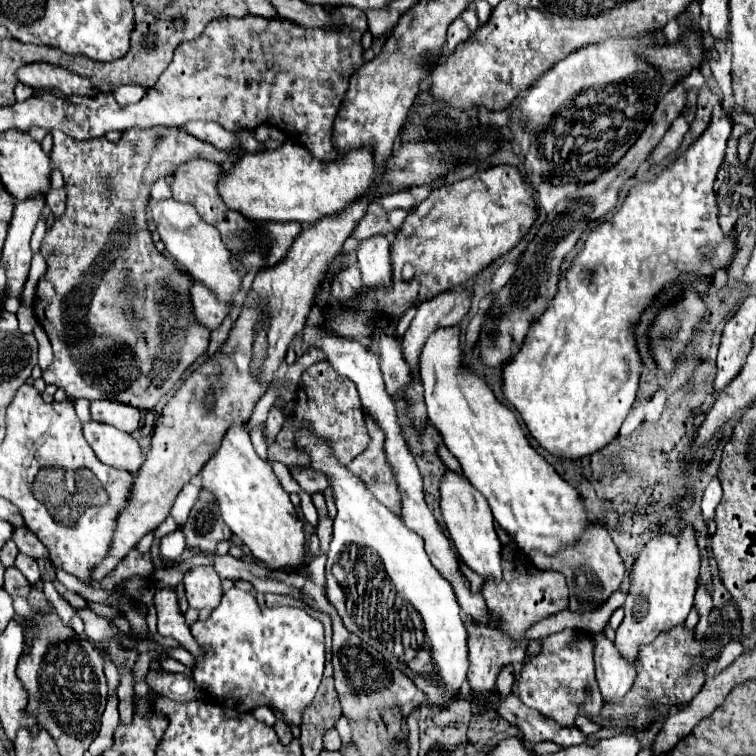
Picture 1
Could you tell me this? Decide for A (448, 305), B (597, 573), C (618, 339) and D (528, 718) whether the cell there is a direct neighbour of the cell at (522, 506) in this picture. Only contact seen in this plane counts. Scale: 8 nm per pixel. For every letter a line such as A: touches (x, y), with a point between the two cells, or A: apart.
A: touches (425, 343)
B: touches (558, 551)
C: touches (517, 417)
D: apart

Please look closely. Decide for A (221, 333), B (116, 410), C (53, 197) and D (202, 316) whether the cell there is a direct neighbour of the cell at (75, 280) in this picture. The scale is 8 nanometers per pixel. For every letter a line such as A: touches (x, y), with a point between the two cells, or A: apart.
A: touches (208, 341)
B: touches (117, 401)
C: touches (65, 203)
D: touches (192, 310)

